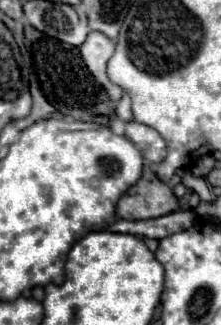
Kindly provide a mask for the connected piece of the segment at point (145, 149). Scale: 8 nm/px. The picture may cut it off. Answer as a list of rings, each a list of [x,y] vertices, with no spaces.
[[[137,121],[125,123],[125,137],[131,139],[137,145],[137,149],[143,153],[143,157],[151,163],[161,163],[167,155],[167,145],[163,137],[149,125]]]

